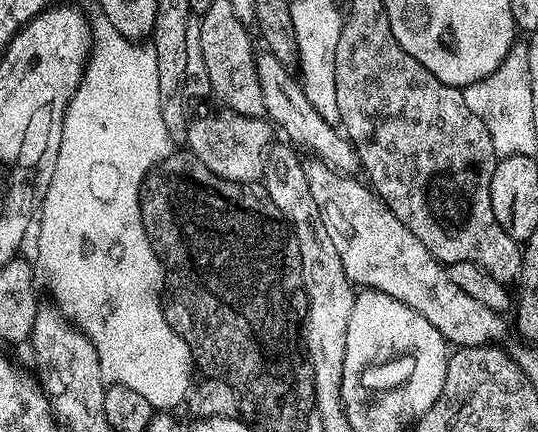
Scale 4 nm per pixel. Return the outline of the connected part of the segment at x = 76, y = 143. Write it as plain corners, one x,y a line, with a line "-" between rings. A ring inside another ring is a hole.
98,16
93,19
92,22
92,49
90,51
90,59
87,60
86,65
82,71
82,79
80,84
76,88
76,92
72,96
72,100
68,104
66,109
66,115
64,116
64,128
62,129
62,139
60,140
60,152
56,156
56,172
52,172
52,184
48,184
48,192
42,197
40,203
40,217
36,222
36,230
38,226
38,262
37,265
40,267
42,265
42,270
46,273
46,282
50,285
50,290
54,293
54,298
52,298
53,305
57,306
58,310
69,322
73,322
78,329
83,330
86,335
90,338
90,342
96,348
96,356
100,360
100,372
102,373
102,379
107,382
107,384
112,386
123,386
124,388
132,388
132,392
140,392
140,396
144,396
144,400
148,400
148,404
152,404
155,411
158,412
170,412
175,408
173,406
178,406
187,401
188,395
192,389
192,381
190,382
190,377
196,374
196,367
194,364
194,357
190,355
190,349
188,344
184,344
184,340
177,332
171,328
166,319
166,312
164,309
164,271
162,264
156,254
152,250
152,244
148,240
146,235
146,229
142,223
142,213
140,212
140,192
142,191
142,182
145,180
146,175
158,165
159,162
165,160
168,155
172,152
172,145
168,138
168,131
164,126
163,113
160,108
160,97
159,97
159,81
157,79
157,68
156,68
156,52
153,50
150,44
139,44
137,41
130,41
124,35
116,30
109,23
106,17

